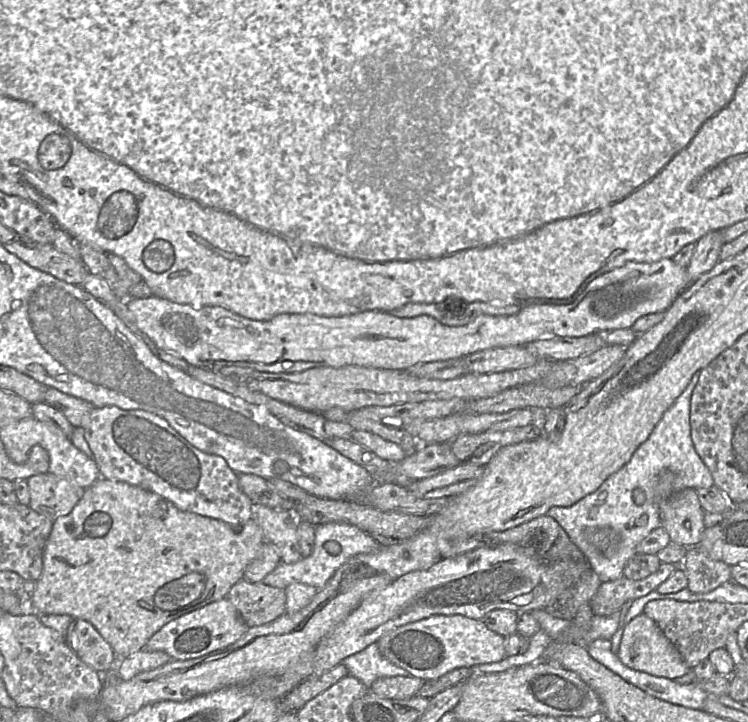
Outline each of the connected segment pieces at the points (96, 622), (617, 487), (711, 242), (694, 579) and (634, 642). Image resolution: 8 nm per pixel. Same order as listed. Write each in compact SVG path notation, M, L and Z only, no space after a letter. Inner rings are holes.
M100 477L93 485L85 489L82 498L68 515L61 516L53 521L43 551L41 575L36 581L36 587L32 594L25 598L27 611L38 615L64 614L71 616L73 619L88 621L110 644L117 658L124 659L145 649L148 640L168 622L225 598L231 587L244 578L246 567L255 558L265 541L266 539L255 518L248 520L239 527L234 527L218 519L181 511L170 501L154 492L125 482Z
M699 373L693 375L685 390L665 411L647 440L638 447L626 464L612 474L598 489L578 502L571 506L552 507L546 514L554 518L566 531L573 543L582 551L601 582L615 581L624 576L627 562L637 554L637 545L651 531L661 526L660 505L655 496L655 486L663 471L670 470L681 476L683 486L686 488L709 488L714 485L712 475L696 452L691 438L690 401ZM635 488L640 488L645 493L645 501L642 504L636 504L633 500L632 492ZM643 515L647 516L647 523L644 526L637 525L637 519ZM589 527L610 527L617 532L619 545L612 556L606 557L587 541L585 529Z
M723 230L711 231L696 242L695 252L686 268L690 283L717 264L724 242Z
M697 546L688 548L680 567L687 577L688 589L695 594L711 592L732 579L731 566L709 558Z
M643 613L625 625L617 657L624 665L633 670L670 680L682 677L690 671L678 650L655 621Z

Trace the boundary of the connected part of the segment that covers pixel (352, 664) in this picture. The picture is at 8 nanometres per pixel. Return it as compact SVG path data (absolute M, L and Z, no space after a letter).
M377 643L344 659L342 664L349 675L361 681L367 689L378 679L388 677L409 677L410 673L386 659L380 652Z

